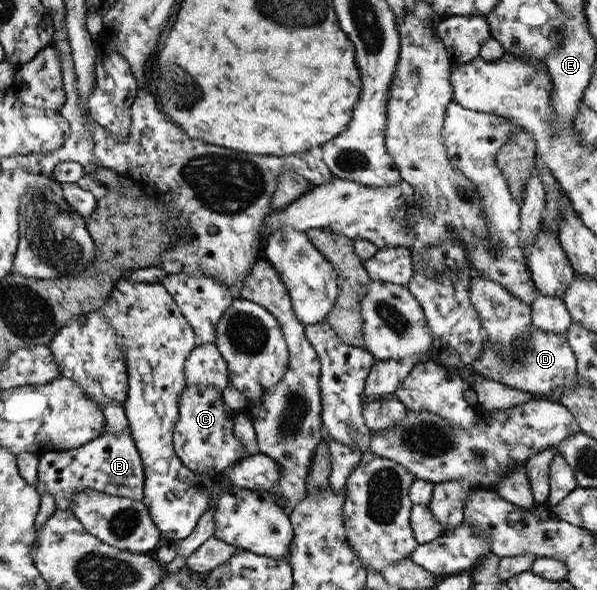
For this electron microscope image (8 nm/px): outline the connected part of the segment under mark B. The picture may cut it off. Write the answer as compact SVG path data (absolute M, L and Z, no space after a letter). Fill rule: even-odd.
M129 426L121 433L101 433L98 438L76 449L50 451L39 456L37 491L41 495L48 492L55 499L56 509L71 509L71 499L79 491L92 489L108 495L116 495L128 499L143 499L144 466L142 458L134 445L132 431Z

